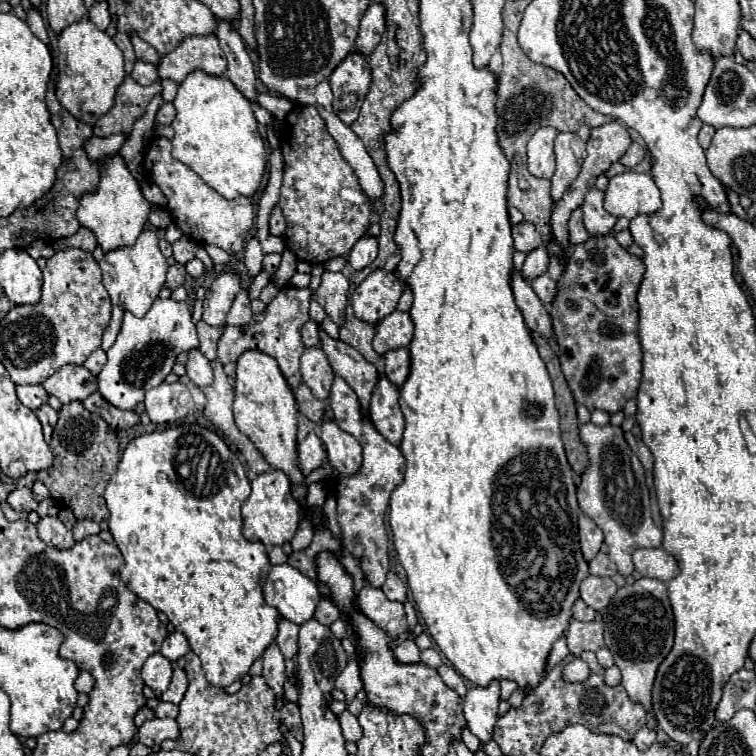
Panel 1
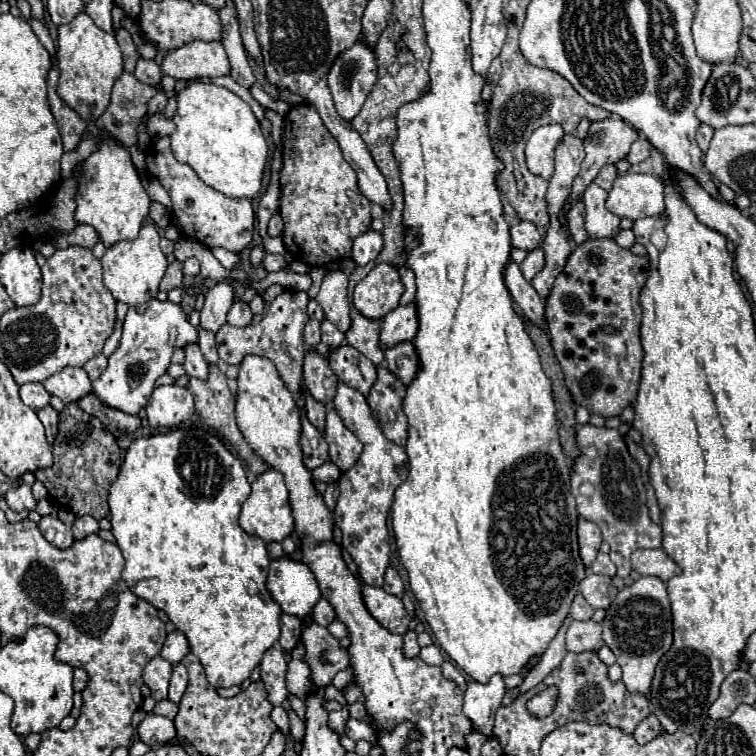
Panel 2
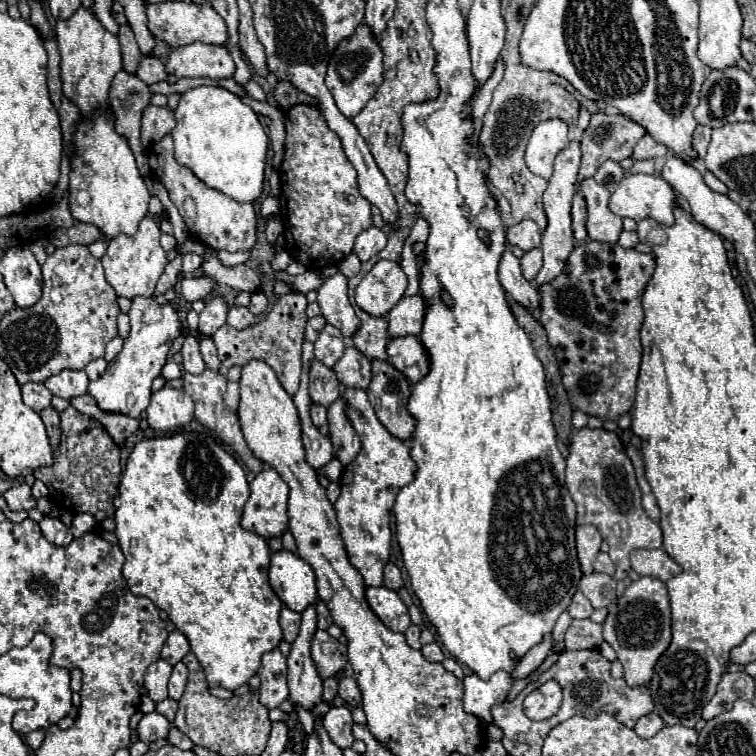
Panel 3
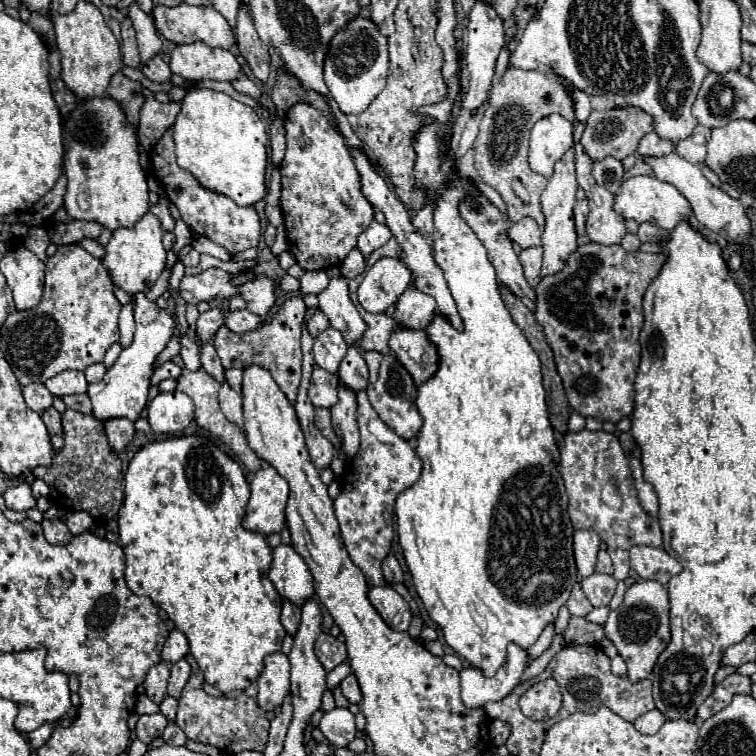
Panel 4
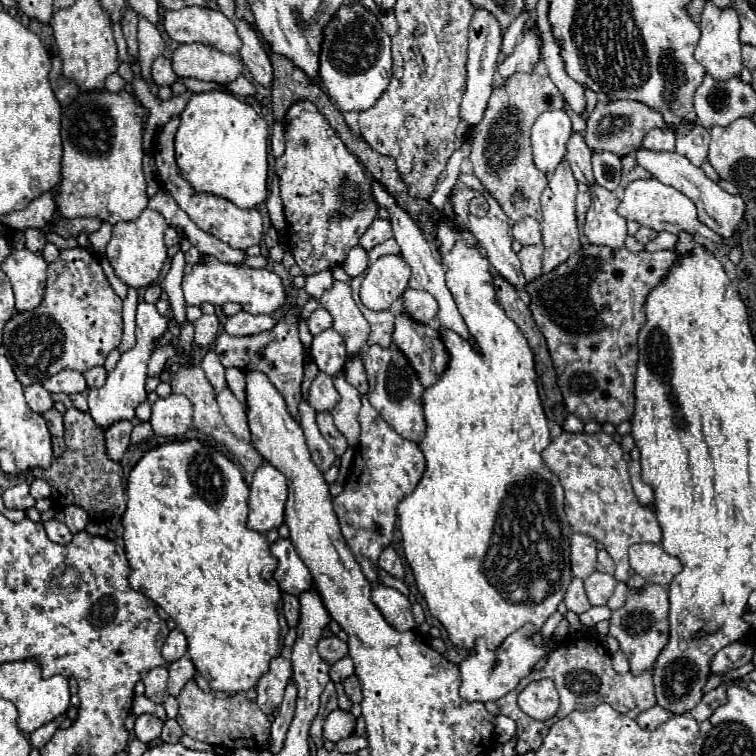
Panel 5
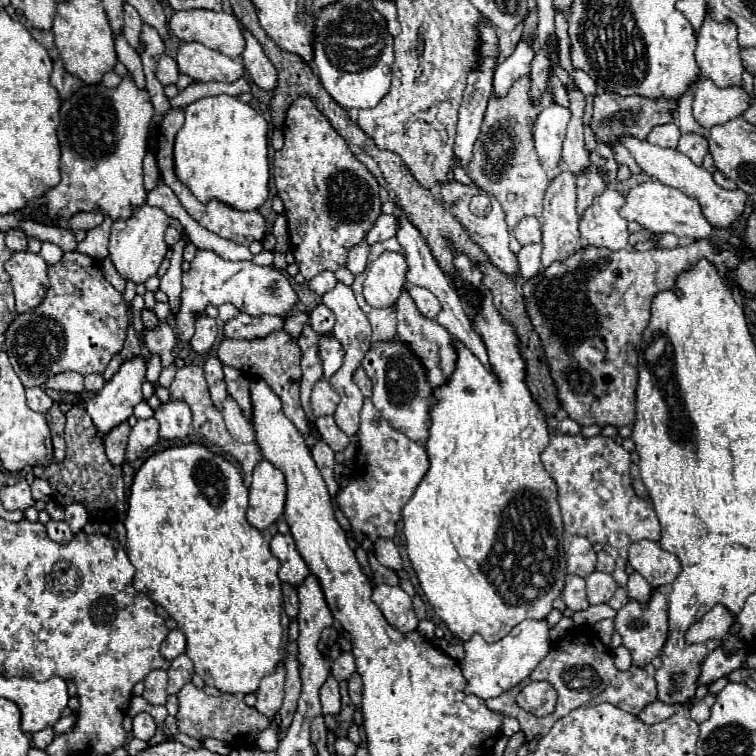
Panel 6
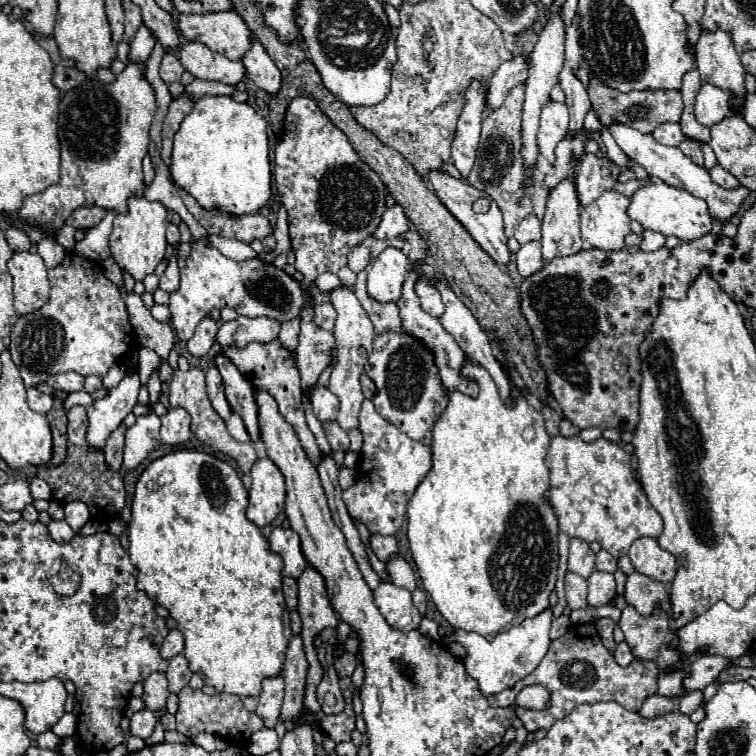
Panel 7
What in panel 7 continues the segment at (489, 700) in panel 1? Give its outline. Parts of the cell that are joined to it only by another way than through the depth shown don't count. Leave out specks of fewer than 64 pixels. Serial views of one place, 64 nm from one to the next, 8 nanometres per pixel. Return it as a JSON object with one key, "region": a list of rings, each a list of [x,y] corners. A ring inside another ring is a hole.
{"region":[[[550,608],[544,610],[542,614],[524,620],[518,626],[512,626],[510,630],[498,634],[494,640],[486,640],[480,634],[468,634],[468,632],[460,632],[456,630],[450,638],[450,642],[458,642],[466,648],[466,658],[464,658],[464,666],[468,676],[472,676],[478,682],[478,688],[484,696],[494,696],[506,688],[512,688],[518,680],[522,680],[524,676],[528,676],[538,664],[540,660],[546,656],[548,648],[550,648],[550,622],[552,622],[552,612]]]}

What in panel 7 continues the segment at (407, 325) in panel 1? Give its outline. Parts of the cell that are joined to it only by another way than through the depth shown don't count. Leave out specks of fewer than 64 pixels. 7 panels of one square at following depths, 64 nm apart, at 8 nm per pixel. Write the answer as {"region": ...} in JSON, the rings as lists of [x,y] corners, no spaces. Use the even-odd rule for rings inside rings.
{"region":[[[426,280],[416,282],[416,296],[420,298],[420,306],[424,308],[424,312],[428,312],[430,316],[438,318],[444,314],[444,304],[440,300],[438,290],[434,286],[430,286]]]}

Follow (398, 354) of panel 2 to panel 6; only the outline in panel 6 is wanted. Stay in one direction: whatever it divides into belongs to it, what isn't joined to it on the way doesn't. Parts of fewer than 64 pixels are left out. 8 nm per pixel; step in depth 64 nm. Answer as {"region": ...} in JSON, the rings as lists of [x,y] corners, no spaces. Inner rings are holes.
{"region":[[[406,290],[400,294],[400,298],[396,302],[396,314],[398,314],[398,340],[404,340],[404,344],[408,344],[408,348],[412,348],[414,356],[418,356],[420,364],[424,364],[428,384],[432,388],[444,384],[450,378],[450,374],[454,372],[454,364],[456,364],[456,350],[452,346],[452,334],[446,332],[438,322],[424,318],[416,310],[416,306]]]}

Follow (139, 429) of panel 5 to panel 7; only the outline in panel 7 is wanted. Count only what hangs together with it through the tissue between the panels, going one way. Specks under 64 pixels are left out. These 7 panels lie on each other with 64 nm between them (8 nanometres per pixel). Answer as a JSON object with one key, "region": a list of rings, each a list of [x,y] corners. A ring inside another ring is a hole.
{"region":[[[152,412],[148,416],[136,418],[136,424],[126,432],[124,448],[124,468],[136,468],[158,444],[160,444],[160,418]]]}

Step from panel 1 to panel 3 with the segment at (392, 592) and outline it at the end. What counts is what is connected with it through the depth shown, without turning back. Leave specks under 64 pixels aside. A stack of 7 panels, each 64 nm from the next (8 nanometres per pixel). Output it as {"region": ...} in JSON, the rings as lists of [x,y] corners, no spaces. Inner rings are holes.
{"region":[[[386,564],[386,568],[384,568],[384,586],[388,590],[394,590],[394,592],[398,592],[402,588],[400,570],[394,564]]]}

